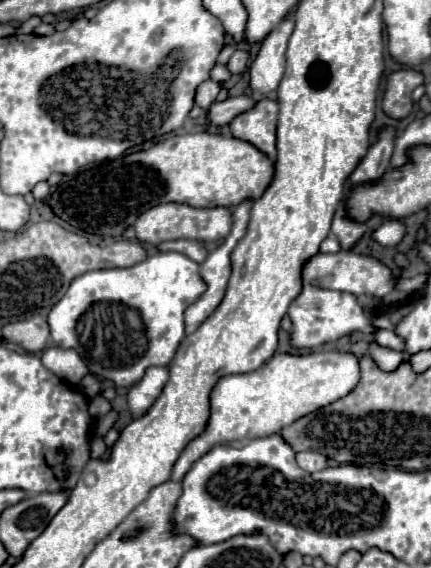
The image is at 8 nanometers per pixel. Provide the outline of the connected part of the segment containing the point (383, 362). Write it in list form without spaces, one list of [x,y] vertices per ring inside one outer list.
[[[370,344],[368,348],[368,354],[372,356],[372,360],[382,368],[382,370],[396,370],[400,362],[408,360],[410,354],[408,352],[394,352],[394,350],[388,350],[388,348],[380,348],[378,344]]]

